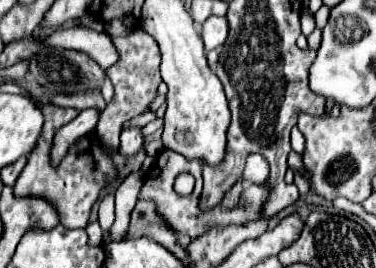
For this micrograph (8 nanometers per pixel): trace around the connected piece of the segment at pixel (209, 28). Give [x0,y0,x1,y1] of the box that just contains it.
[201,17,227,51]

